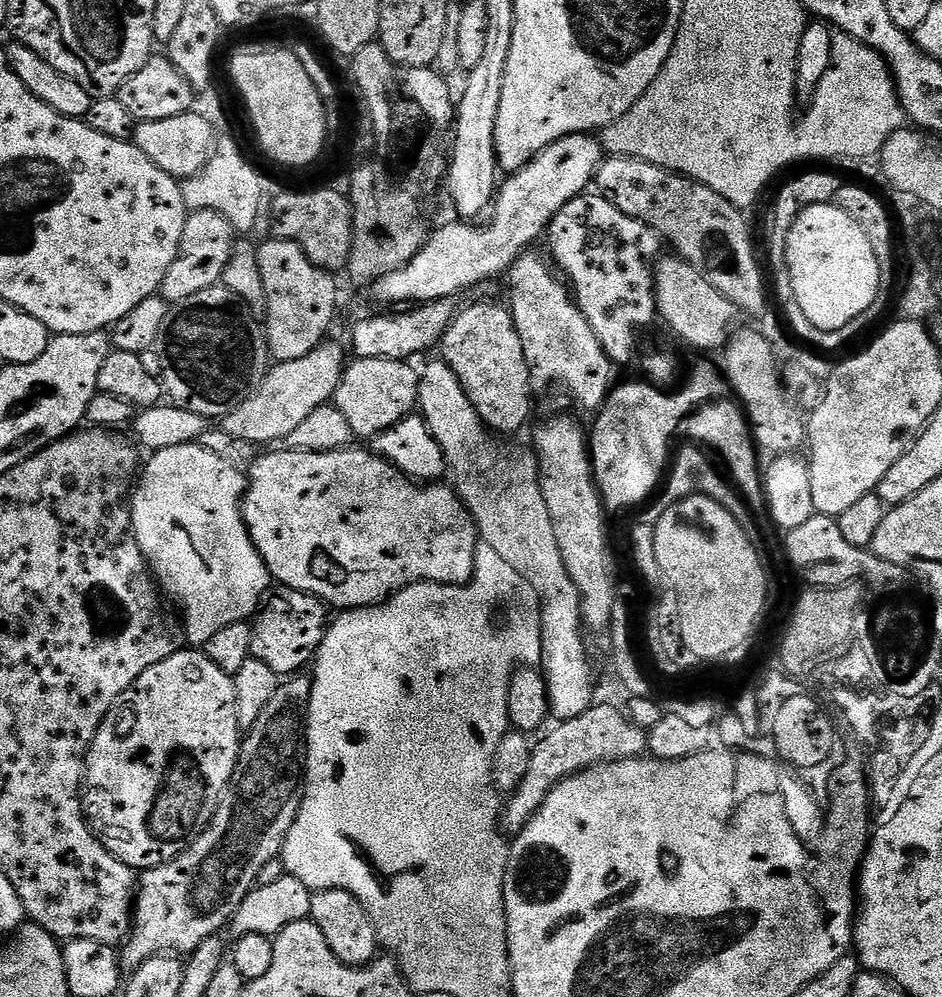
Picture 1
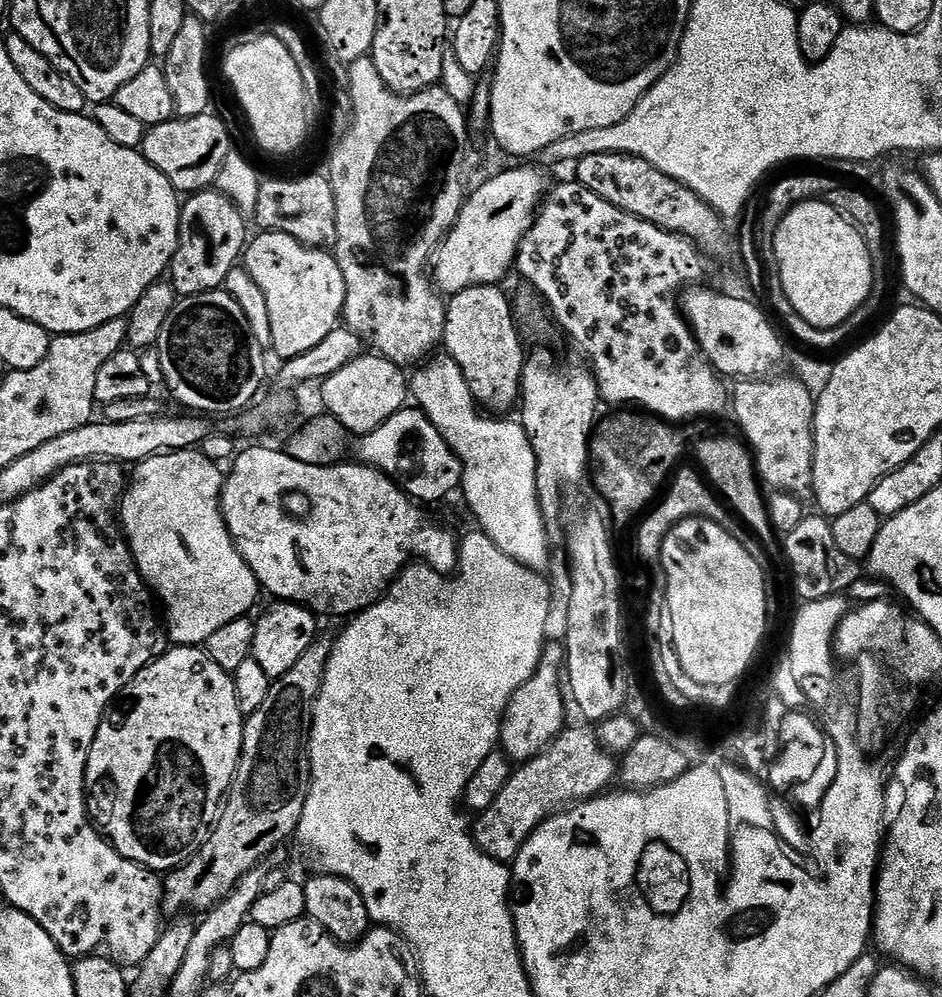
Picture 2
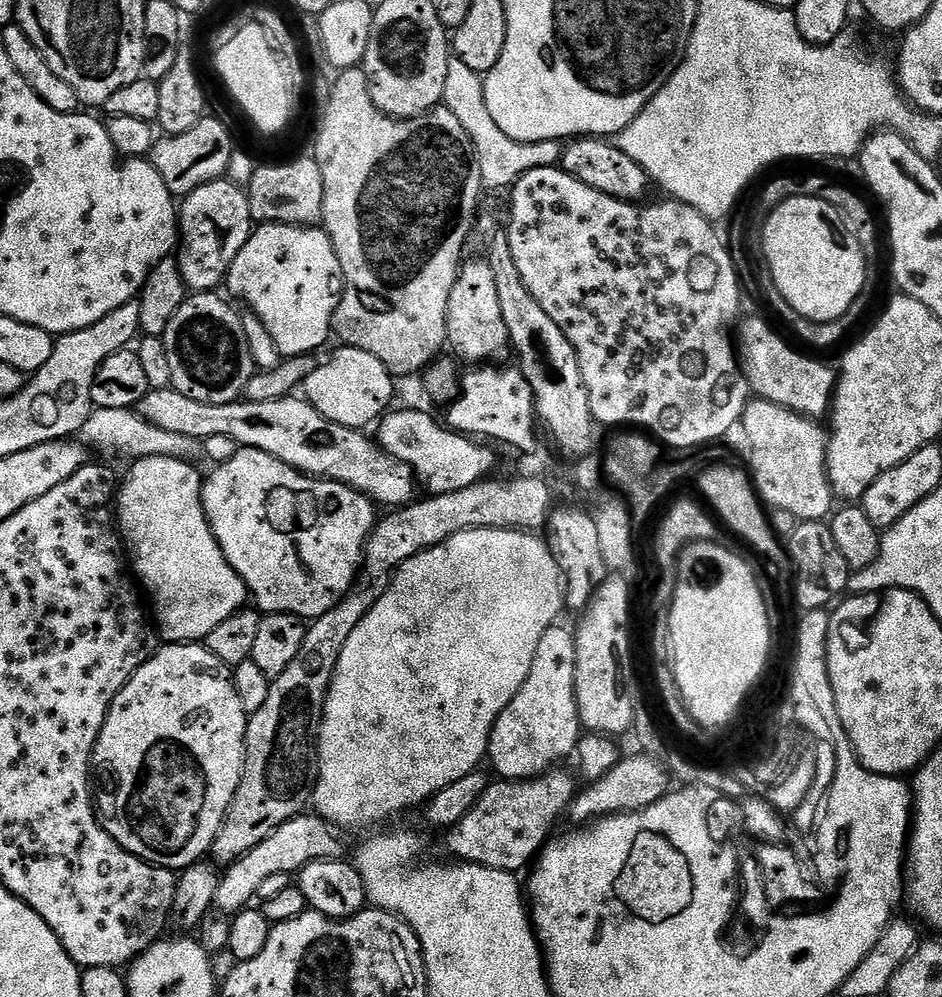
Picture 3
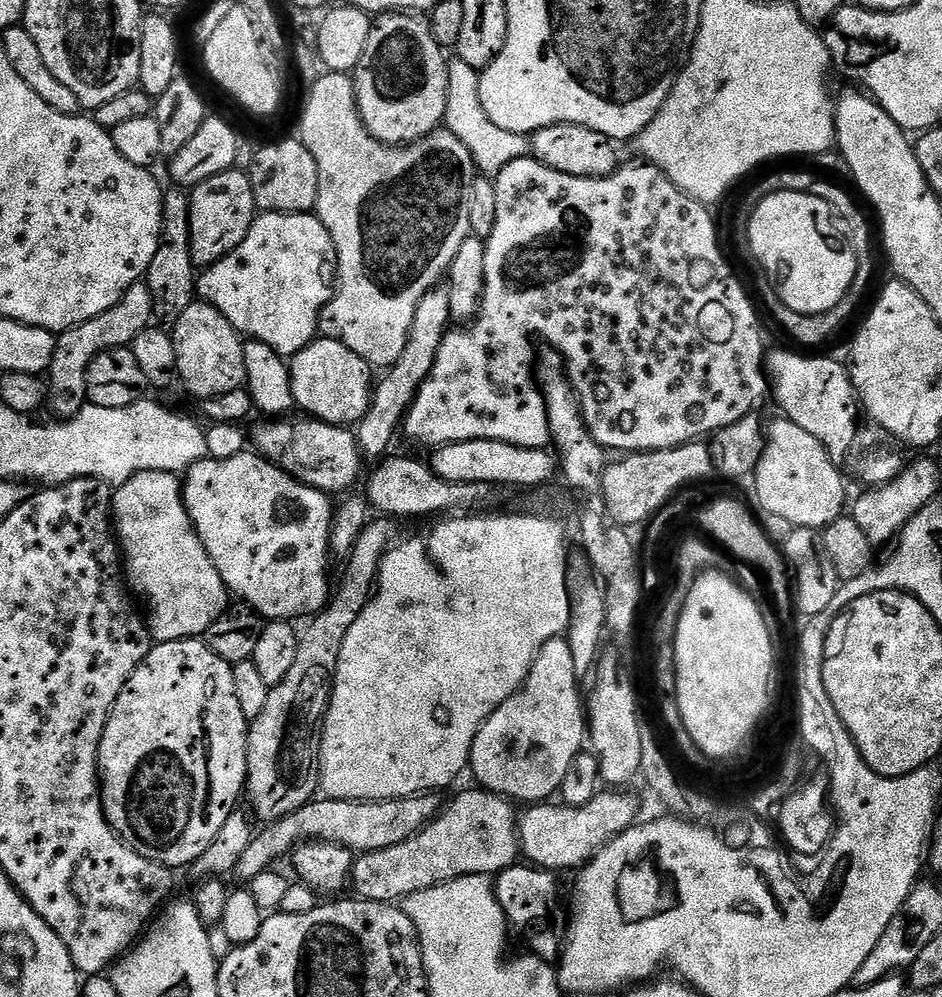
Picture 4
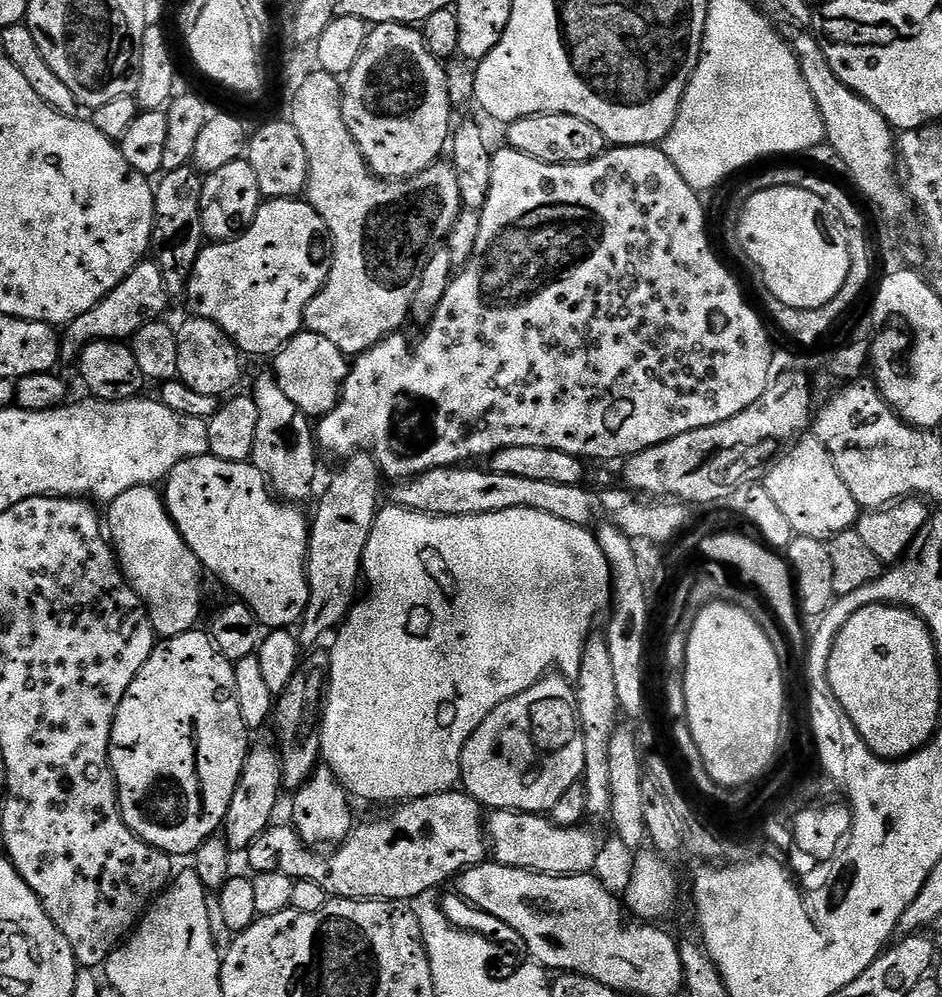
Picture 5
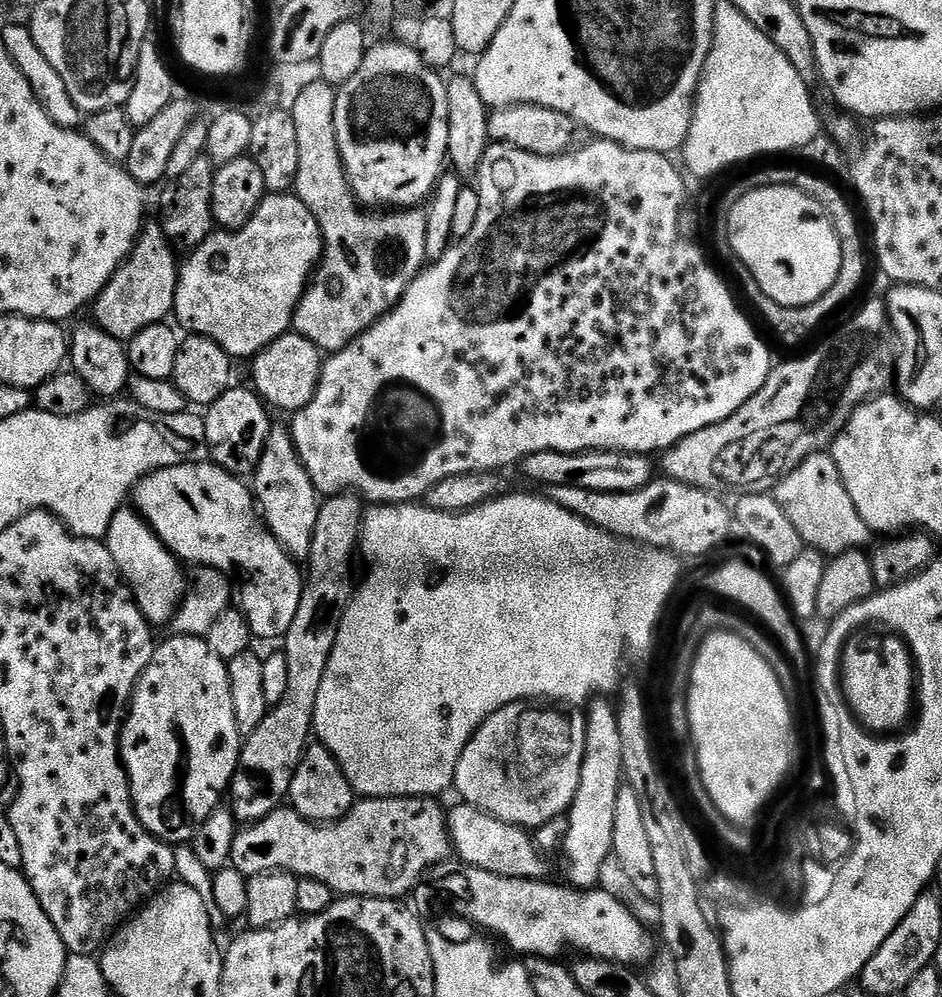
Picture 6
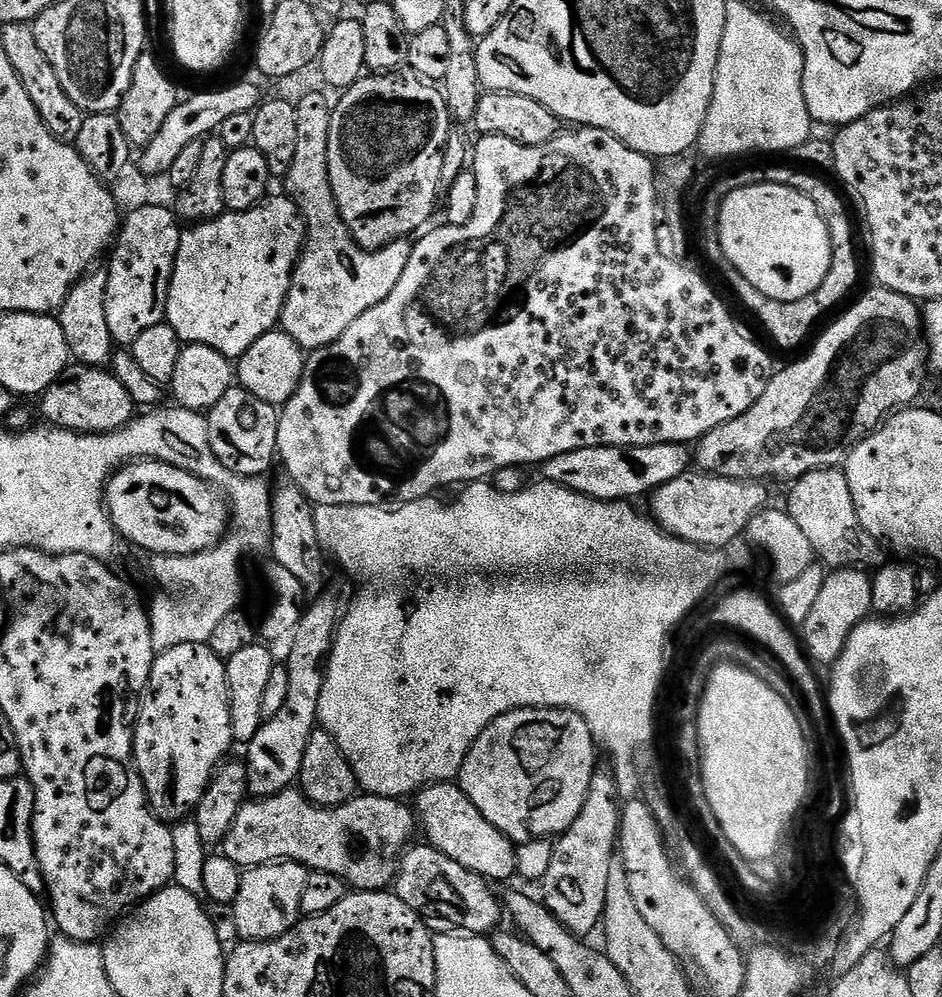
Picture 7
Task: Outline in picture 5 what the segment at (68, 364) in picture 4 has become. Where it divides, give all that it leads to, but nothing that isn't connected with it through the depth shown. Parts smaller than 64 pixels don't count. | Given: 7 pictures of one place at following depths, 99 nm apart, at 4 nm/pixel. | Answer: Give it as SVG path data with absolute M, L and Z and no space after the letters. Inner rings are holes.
M146 258L134 270L130 270L128 277L122 281L94 310L86 310L82 318L74 318L74 322L66 325L62 332L60 355L65 361L75 361L86 344L93 344L99 340L131 341L132 336L142 326L161 319L168 308L170 297L166 290L166 282L162 278L162 270L156 261Z

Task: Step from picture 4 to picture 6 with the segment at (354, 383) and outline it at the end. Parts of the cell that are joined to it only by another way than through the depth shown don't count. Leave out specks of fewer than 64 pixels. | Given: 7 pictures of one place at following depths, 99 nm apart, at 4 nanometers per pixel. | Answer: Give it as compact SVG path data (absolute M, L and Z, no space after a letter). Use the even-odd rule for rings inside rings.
M289 330L255 355L250 364L253 380L251 383L265 405L273 409L285 408L288 414L295 414L305 408L315 396L316 388L321 382L320 359L322 353L314 346L314 342L302 338L294 330Z

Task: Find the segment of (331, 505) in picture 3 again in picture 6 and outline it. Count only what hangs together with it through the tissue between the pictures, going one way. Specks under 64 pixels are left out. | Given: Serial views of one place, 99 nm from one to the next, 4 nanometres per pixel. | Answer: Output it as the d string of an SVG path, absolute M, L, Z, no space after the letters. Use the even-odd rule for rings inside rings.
M197 462L195 464L174 464L169 463L167 466L157 467L150 475L144 477L134 489L134 507L153 530L158 534L158 538L176 555L176 559L181 562L196 564L195 566L203 566L205 568L217 568L218 571L224 573L229 578L240 576L240 588L238 584L238 604L245 616L248 617L250 626L252 627L252 635L257 641L260 640L276 640L279 641L290 630L290 622L294 622L294 617L298 615L298 606L302 602L302 594L304 593L305 577L298 569L297 561L291 556L282 545L278 542L278 538L274 538L274 534L268 529L264 523L261 513L258 511L258 505L254 499L254 492L251 487L244 485L245 481L241 477L227 472L225 468L219 468L217 464L211 462Z

